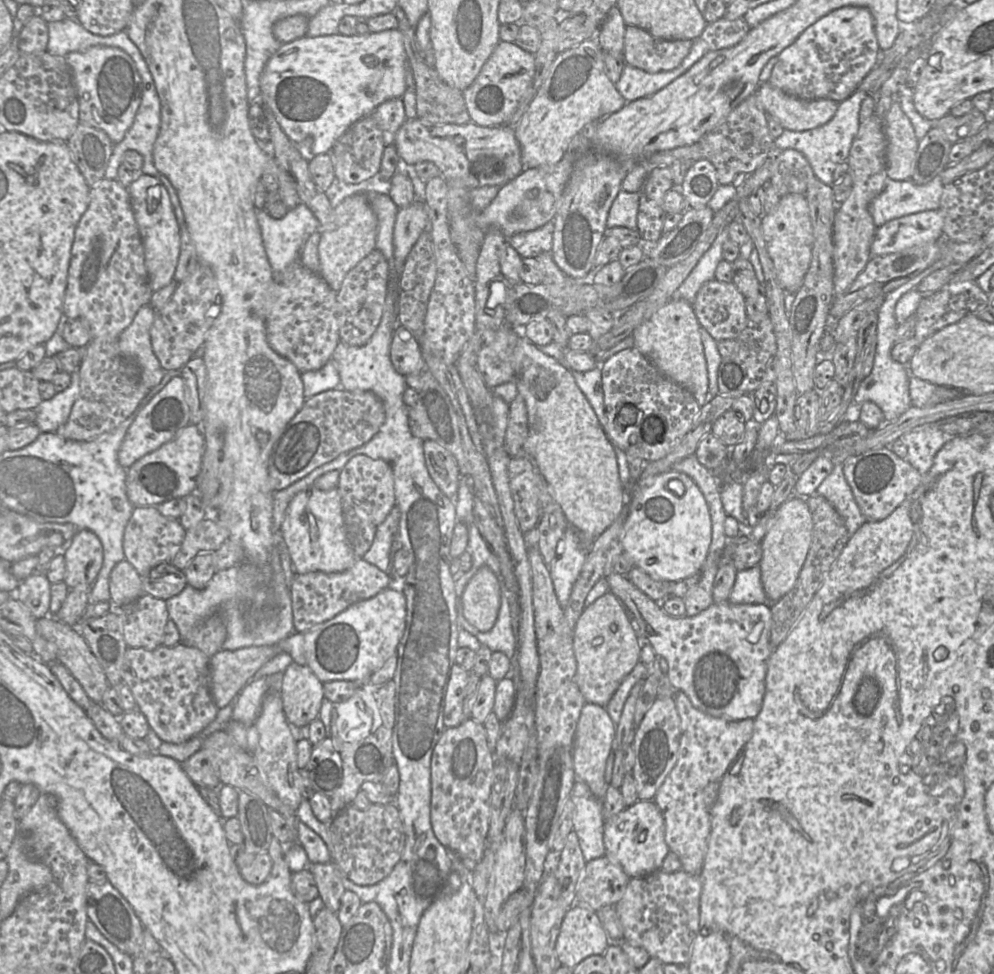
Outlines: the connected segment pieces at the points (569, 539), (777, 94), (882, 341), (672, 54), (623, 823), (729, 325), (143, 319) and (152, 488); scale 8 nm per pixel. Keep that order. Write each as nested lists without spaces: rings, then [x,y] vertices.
[[[568,524],[556,547],[556,555],[548,565],[558,602],[564,608],[596,539],[581,539],[580,532]]]
[[[768,81],[759,84],[755,91],[767,115],[774,117],[784,129],[791,131],[806,131],[821,126],[835,115],[838,102],[831,99],[803,100],[788,95],[774,87]]]
[[[940,258],[922,271],[919,275],[896,288],[892,292],[886,294],[884,301],[878,310],[877,347],[873,368],[871,373],[860,383],[860,386],[855,393],[853,402],[855,405],[861,405],[866,401],[874,402],[882,410],[884,422],[896,420],[912,406],[909,392],[910,373],[908,371],[908,366],[895,361],[891,356],[891,350],[897,343],[896,330],[898,323],[895,317],[896,304],[903,294],[912,289],[916,289],[919,283],[932,272],[953,265],[956,264],[950,258]]]
[[[627,26],[623,58],[626,64],[649,73],[670,71],[688,55],[693,40],[665,40],[637,26]]]
[[[638,800],[604,821],[605,856],[621,866],[630,877],[643,877],[659,871],[670,848],[665,841],[665,823],[655,802]]]
[[[706,282],[692,308],[700,326],[716,341],[736,339],[747,326],[745,297],[733,282]]]
[[[150,303],[142,306],[132,323],[118,337],[121,353],[137,364],[141,380],[149,389],[157,386],[166,373],[152,348],[150,329],[154,316]]]
[[[189,424],[169,442],[143,456],[127,469],[126,493],[134,507],[154,506],[196,493],[197,478],[205,452],[205,439],[200,426]]]

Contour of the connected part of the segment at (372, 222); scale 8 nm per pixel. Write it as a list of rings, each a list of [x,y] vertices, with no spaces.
[[[362,194],[345,198],[333,208],[333,214],[335,228],[320,230],[319,275],[332,290],[338,292],[347,272],[375,249],[378,221],[366,197]]]

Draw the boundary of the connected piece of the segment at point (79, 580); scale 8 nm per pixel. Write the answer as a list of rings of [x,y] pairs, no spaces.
[[[79,529],[65,546],[66,571],[63,582],[69,589],[92,585],[103,563],[103,546],[90,530]]]

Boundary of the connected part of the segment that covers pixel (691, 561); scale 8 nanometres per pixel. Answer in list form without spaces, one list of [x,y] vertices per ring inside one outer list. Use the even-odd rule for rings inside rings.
[[[672,470],[638,480],[628,498],[629,513],[622,532],[622,546],[634,566],[656,581],[680,581],[699,574],[711,544],[712,523],[707,502],[694,480]],[[671,480],[682,482],[683,495],[669,490]]]

